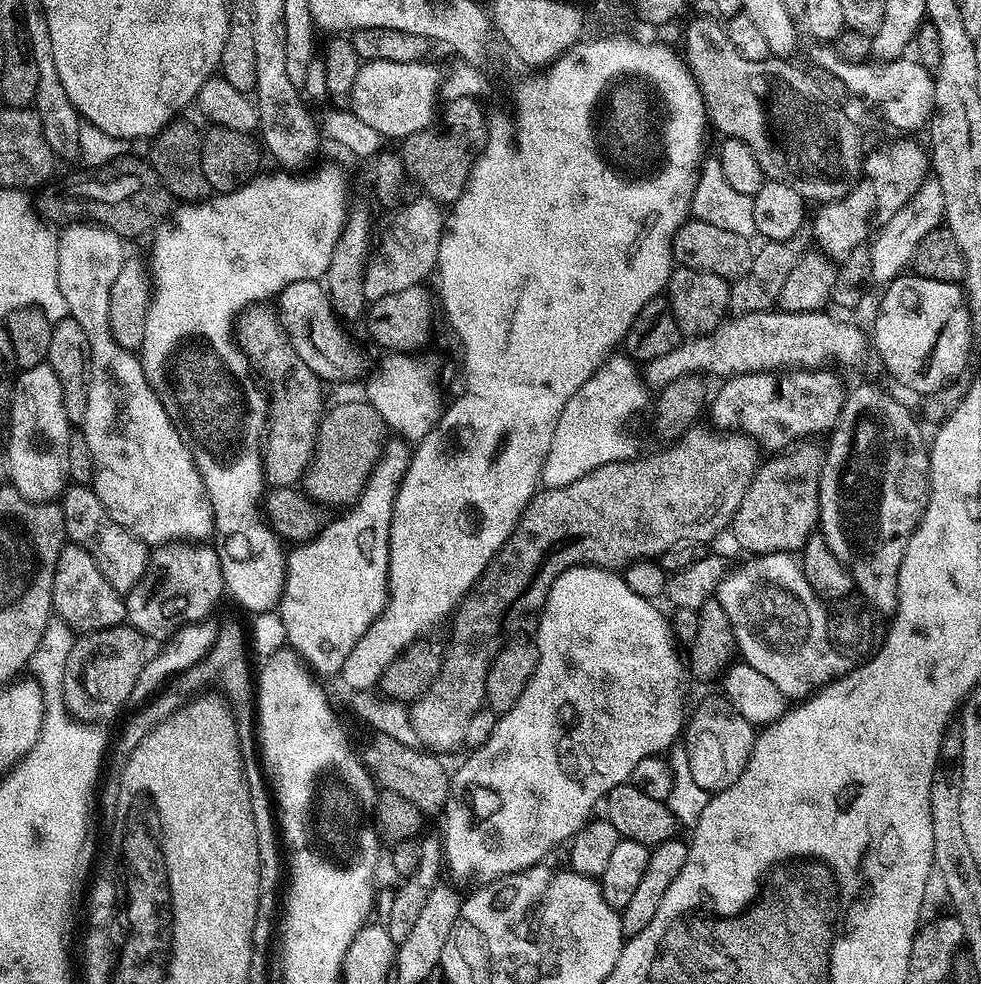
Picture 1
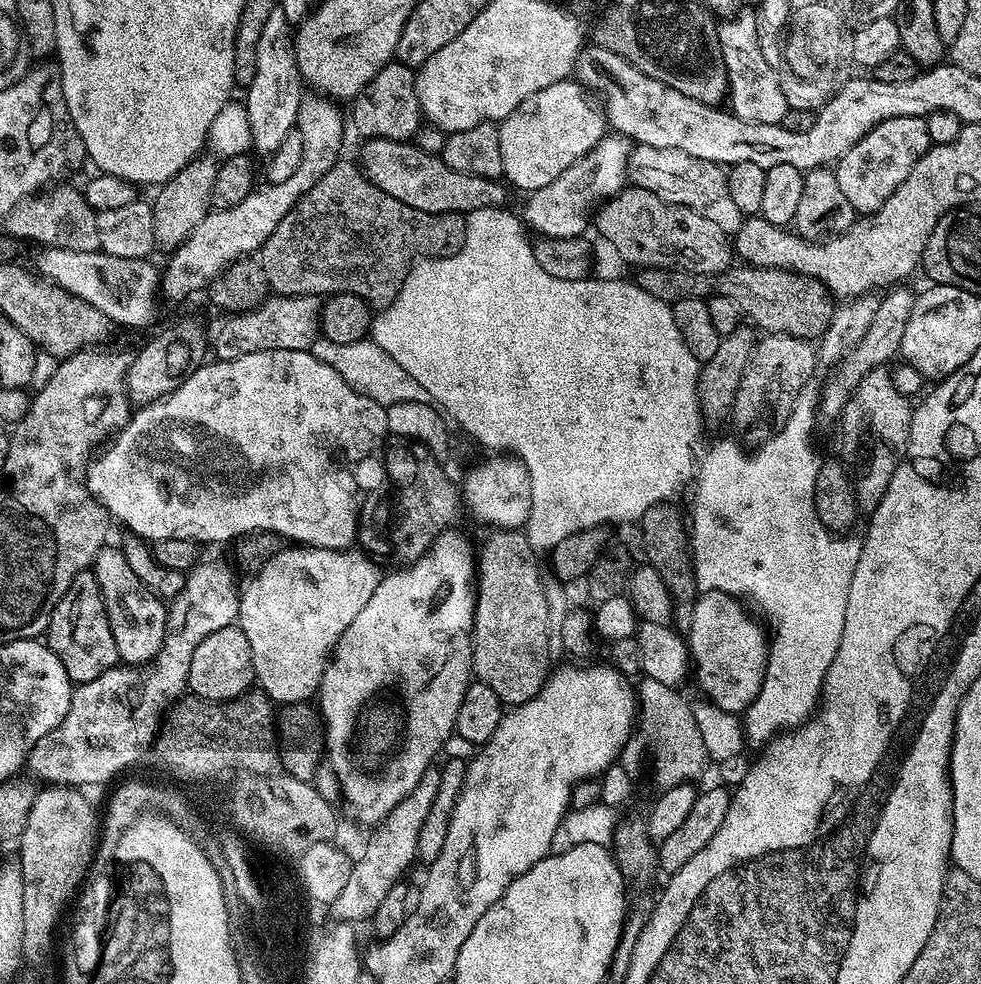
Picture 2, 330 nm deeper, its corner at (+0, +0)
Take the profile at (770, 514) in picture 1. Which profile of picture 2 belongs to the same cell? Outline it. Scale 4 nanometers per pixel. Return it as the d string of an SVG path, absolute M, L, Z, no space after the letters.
M904 286L893 287L883 301L883 298L877 303L876 313L874 313L869 328L865 330L864 337L856 344L852 345L850 351L835 365L836 373L829 378L825 384L822 384L820 394L819 415L839 417L844 411L846 402L852 396L852 391L860 384L862 378L873 368L877 366L887 365L888 359L894 357L900 350L900 335L906 328L906 318L910 318L910 310L914 306L917 298L915 291L911 292L908 288L900 288Z

